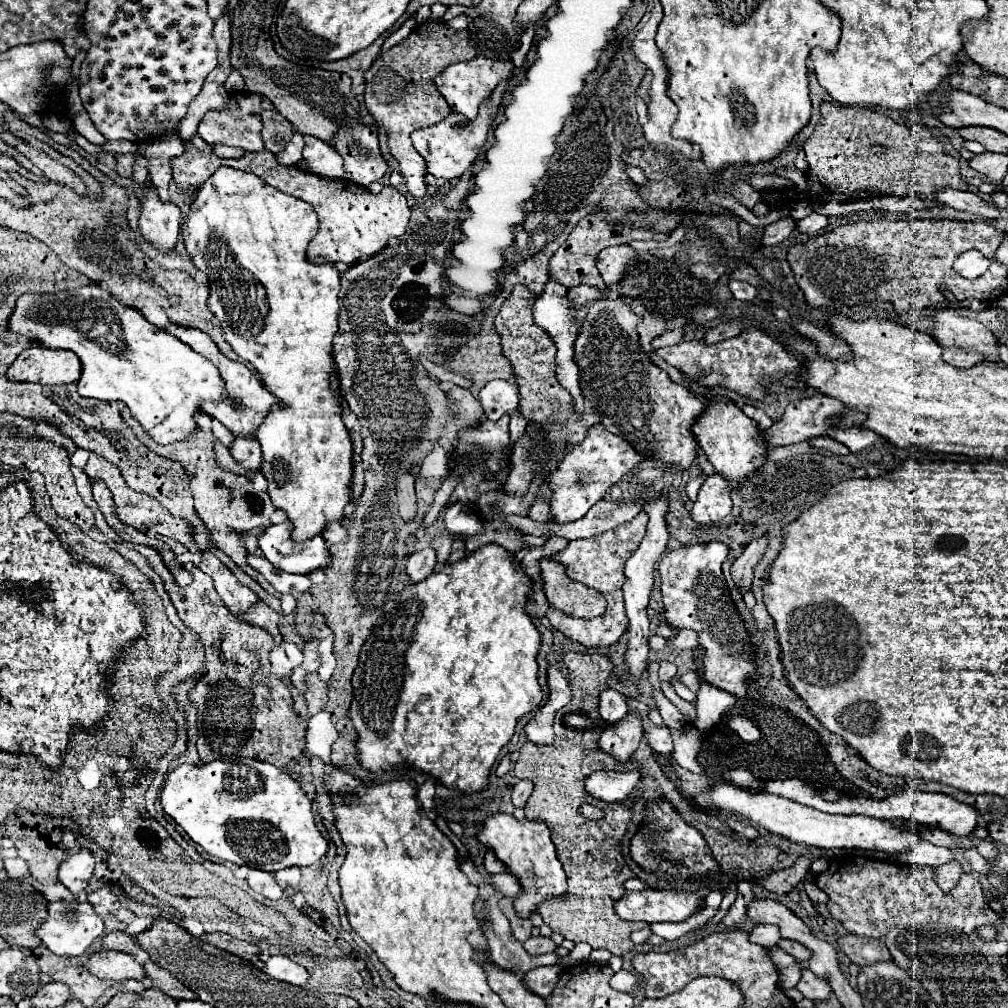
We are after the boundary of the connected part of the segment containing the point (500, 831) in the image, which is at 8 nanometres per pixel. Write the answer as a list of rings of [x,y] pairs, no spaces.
[[[492,813],[484,819],[482,829],[478,831],[478,841],[490,847],[500,861],[510,867],[510,873],[520,877],[522,895],[514,899],[514,909],[520,917],[528,917],[536,911],[536,905],[546,897],[556,897],[566,893],[566,875],[562,863],[556,857],[554,843],[550,839],[550,831],[542,819],[516,819],[514,815]]]

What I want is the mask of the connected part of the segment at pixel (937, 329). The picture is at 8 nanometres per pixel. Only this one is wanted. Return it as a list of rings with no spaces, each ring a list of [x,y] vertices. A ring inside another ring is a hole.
[[[944,309],[936,315],[932,335],[944,349],[978,351],[986,361],[998,361],[1000,341],[994,333],[982,323],[958,315],[954,309]]]

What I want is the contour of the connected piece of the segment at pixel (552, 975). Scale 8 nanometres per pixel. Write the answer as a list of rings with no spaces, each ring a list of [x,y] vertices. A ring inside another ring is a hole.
[[[548,965],[548,967],[532,969],[532,971],[528,971],[524,975],[526,987],[530,987],[530,991],[534,991],[540,997],[548,997],[554,991],[554,987],[556,987],[556,983],[560,979],[560,971],[562,969],[558,965]]]

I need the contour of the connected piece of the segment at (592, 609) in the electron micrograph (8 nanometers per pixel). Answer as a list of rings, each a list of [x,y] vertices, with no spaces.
[[[554,557],[540,559],[540,571],[544,579],[544,593],[552,607],[576,618],[591,619],[604,613],[606,600],[598,591],[582,587],[582,583],[570,579],[566,567],[554,561]]]

